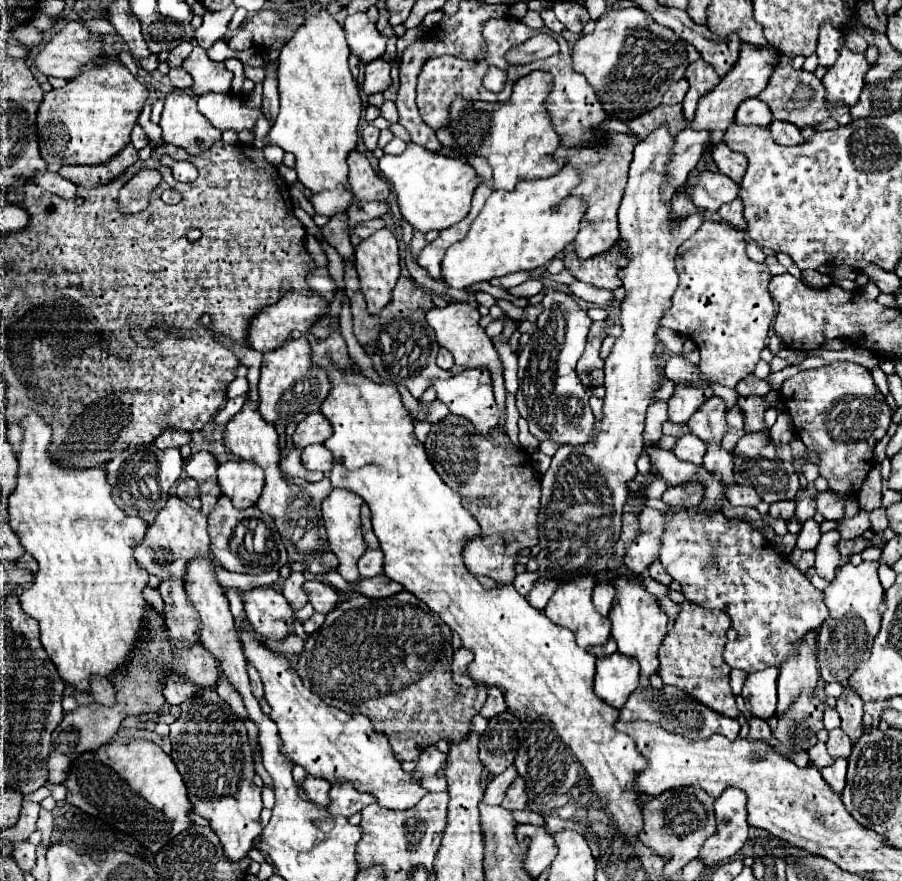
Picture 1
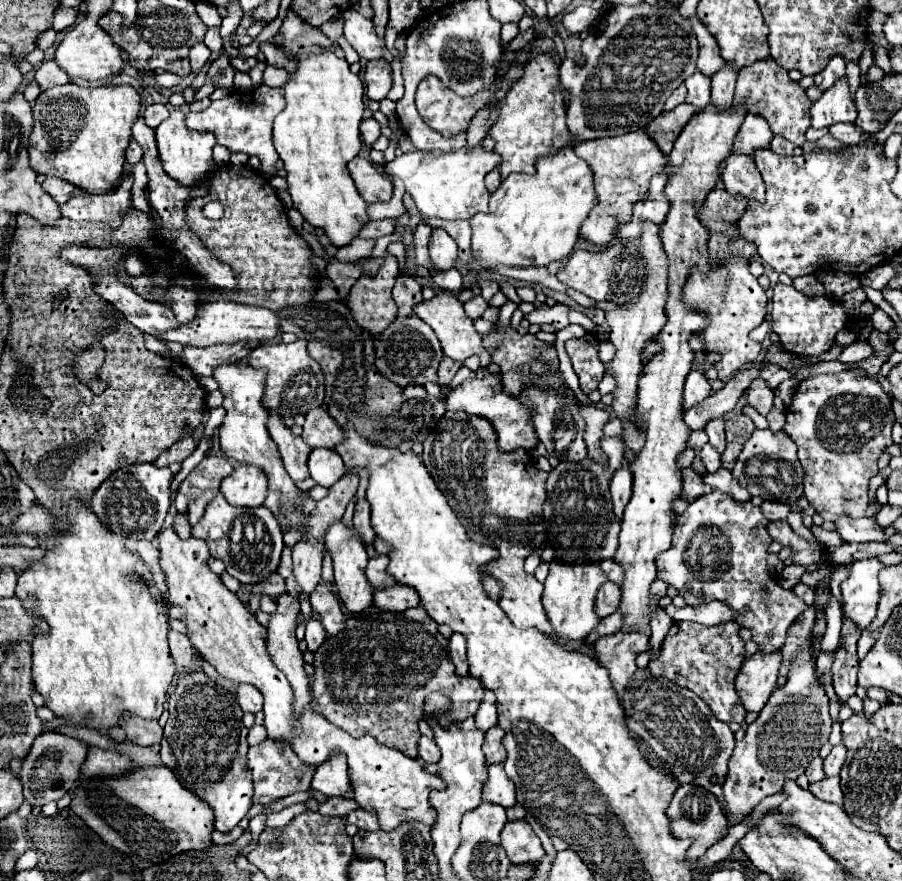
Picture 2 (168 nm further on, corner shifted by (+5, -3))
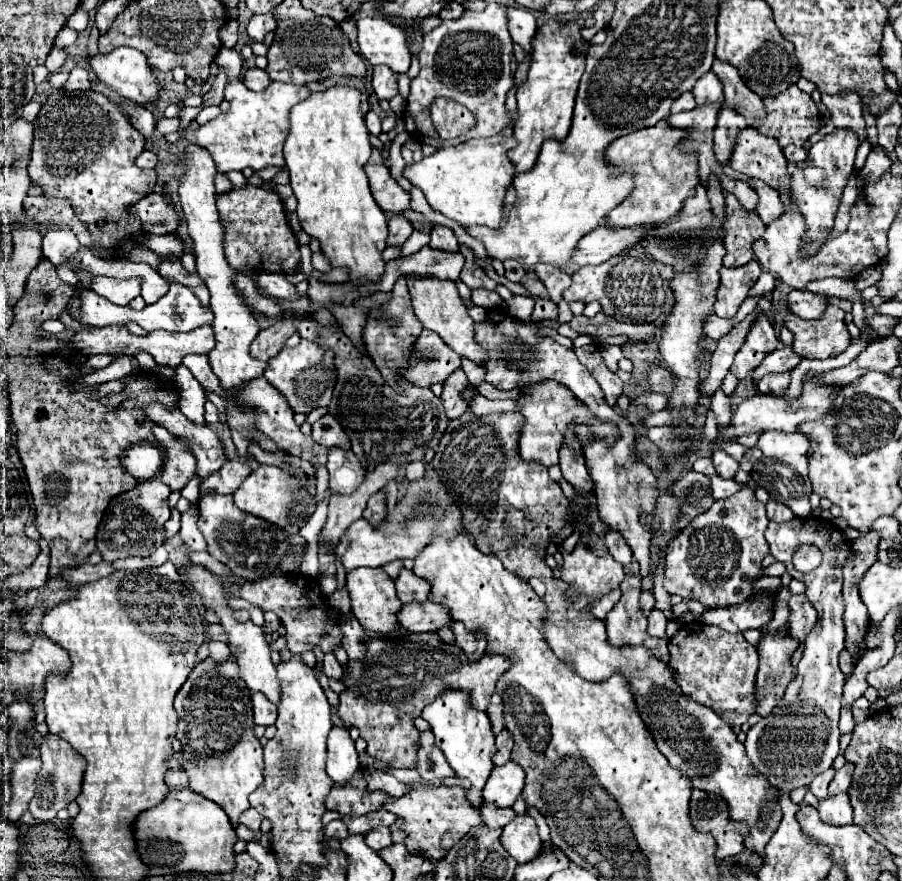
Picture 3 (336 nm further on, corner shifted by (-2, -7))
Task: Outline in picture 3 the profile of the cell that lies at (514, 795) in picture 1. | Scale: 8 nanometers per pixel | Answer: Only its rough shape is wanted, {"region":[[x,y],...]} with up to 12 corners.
{"region":[[516,762],[494,766],[484,800],[510,808],[524,788]]}

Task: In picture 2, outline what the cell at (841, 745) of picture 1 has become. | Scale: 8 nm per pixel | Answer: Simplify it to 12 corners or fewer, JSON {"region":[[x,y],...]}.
{"region":[[833,746],[831,754],[823,760],[825,776],[837,776],[847,748]]}

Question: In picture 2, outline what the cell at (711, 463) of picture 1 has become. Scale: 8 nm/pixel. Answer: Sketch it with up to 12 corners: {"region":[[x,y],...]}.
{"region":[[723,420],[705,426],[709,444],[723,454],[725,432]]}

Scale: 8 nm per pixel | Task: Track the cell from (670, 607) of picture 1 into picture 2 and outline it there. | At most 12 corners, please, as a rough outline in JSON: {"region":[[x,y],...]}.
{"region":[[719,602],[665,612],[675,622],[713,626],[733,620],[733,610]]}

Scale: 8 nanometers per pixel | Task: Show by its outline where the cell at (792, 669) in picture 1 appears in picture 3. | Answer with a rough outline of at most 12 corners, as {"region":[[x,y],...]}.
{"region":[[790,596],[790,634],[804,642],[816,610],[810,600]]}

